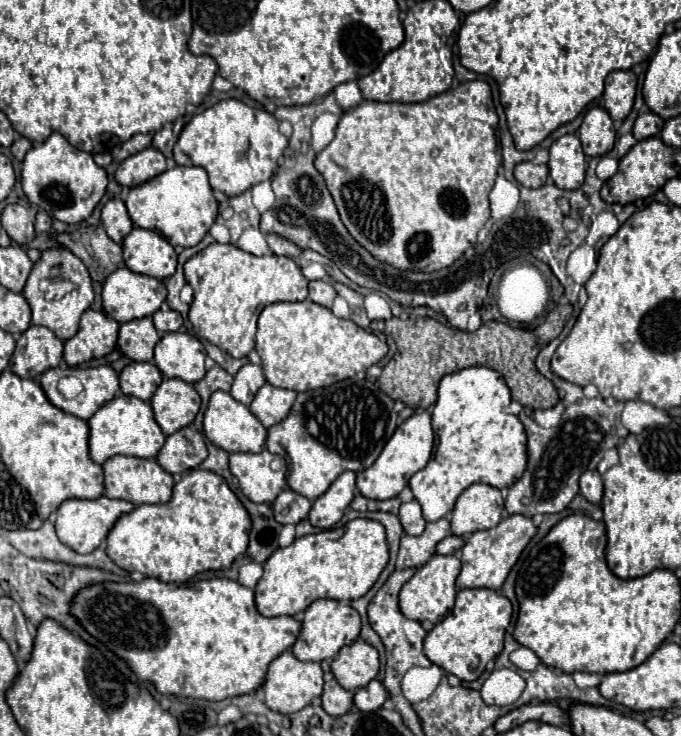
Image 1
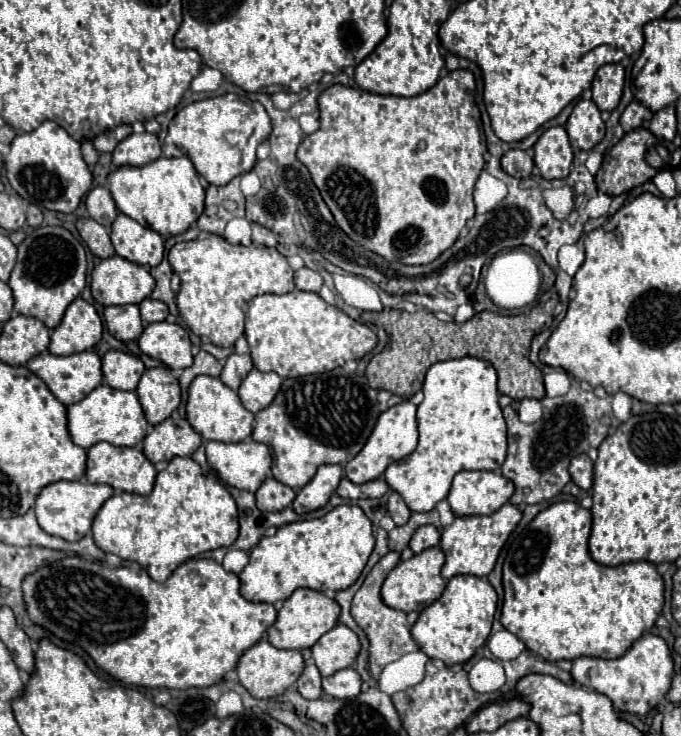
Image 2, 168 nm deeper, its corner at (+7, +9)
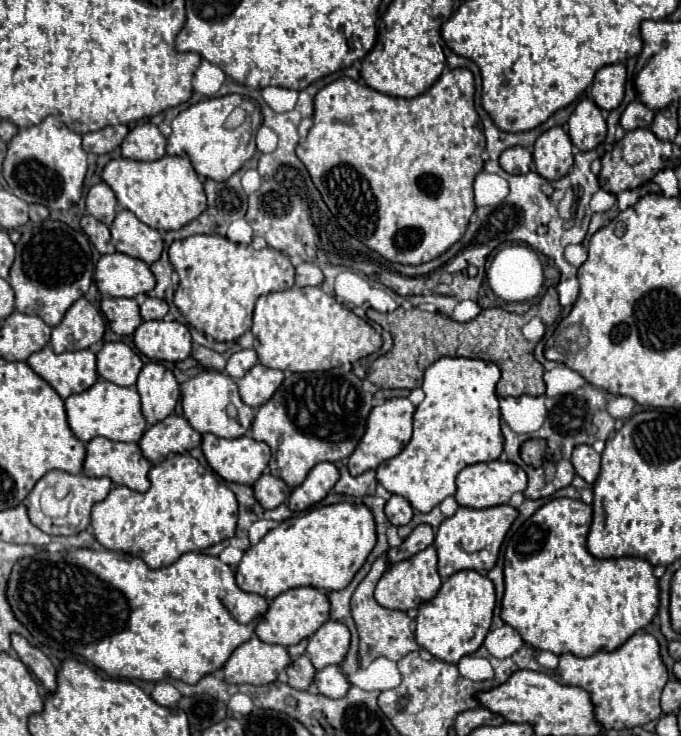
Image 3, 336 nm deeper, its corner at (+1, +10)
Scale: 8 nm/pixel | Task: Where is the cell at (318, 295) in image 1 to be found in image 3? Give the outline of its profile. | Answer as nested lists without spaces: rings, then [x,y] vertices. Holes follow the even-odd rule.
[[[301,263],[297,267],[297,273],[295,273],[295,285],[297,287],[307,287],[307,285],[321,285],[323,283],[323,273],[317,265],[313,263]]]

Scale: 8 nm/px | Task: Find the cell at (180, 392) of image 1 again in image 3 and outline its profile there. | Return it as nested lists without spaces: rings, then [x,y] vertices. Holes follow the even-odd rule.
[[[147,363],[137,379],[143,415],[149,425],[169,417],[179,401],[181,389],[171,369],[161,363]]]

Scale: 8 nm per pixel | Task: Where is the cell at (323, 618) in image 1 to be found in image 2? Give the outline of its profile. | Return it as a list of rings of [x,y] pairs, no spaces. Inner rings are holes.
[[[297,588],[285,602],[283,608],[277,612],[275,624],[271,624],[265,632],[267,642],[273,644],[275,648],[287,648],[287,650],[303,650],[311,648],[321,634],[329,632],[339,618],[341,608],[337,606],[335,600],[327,598],[323,592],[309,590],[309,588]]]

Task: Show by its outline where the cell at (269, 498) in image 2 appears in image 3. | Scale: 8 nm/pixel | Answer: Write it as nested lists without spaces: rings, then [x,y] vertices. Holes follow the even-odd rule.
[[[263,473],[263,477],[259,477],[259,481],[253,485],[255,491],[255,499],[265,507],[265,509],[275,509],[281,503],[287,501],[287,497],[291,497],[291,487],[287,487],[281,479]]]

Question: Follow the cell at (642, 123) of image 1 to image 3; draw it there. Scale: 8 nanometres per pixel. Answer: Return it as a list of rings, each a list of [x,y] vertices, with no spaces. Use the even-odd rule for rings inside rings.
[[[633,101],[633,103],[627,105],[627,109],[621,115],[621,127],[625,131],[639,129],[639,127],[649,127],[651,121],[653,121],[653,117],[655,117],[655,113],[651,109],[647,109],[639,101]]]

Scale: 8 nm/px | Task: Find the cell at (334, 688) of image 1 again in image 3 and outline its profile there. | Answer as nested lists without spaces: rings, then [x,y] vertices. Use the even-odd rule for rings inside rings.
[[[301,655],[299,659],[295,659],[289,667],[287,667],[287,675],[289,675],[289,685],[299,689],[299,691],[307,691],[315,679],[317,669],[311,665],[307,655]]]

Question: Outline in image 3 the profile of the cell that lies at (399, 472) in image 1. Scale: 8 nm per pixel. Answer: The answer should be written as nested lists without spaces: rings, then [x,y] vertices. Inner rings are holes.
[[[407,397],[387,399],[383,405],[375,407],[369,413],[367,429],[365,429],[363,439],[359,441],[355,453],[349,457],[349,463],[347,463],[349,473],[359,475],[359,473],[365,473],[367,469],[377,469],[383,461],[399,455],[403,451],[403,445],[407,445],[407,441],[411,441],[413,413],[415,413],[415,405]]]

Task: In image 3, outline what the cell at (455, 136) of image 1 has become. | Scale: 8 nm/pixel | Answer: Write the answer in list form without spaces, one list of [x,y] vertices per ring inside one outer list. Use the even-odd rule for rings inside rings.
[[[447,69],[437,83],[427,89],[427,93],[413,97],[413,99],[399,99],[399,97],[391,97],[385,93],[379,93],[367,85],[359,85],[357,81],[343,77],[337,79],[329,85],[325,85],[317,95],[315,95],[315,115],[313,115],[313,127],[309,129],[309,135],[305,141],[301,141],[297,145],[297,157],[305,163],[315,187],[319,189],[319,193],[323,195],[323,201],[327,203],[327,207],[331,209],[331,213],[337,217],[339,225],[355,239],[359,239],[361,243],[365,243],[369,249],[377,251],[381,257],[385,257],[387,261],[393,263],[405,263],[405,265],[421,265],[427,261],[437,259],[441,253],[445,253],[451,245],[455,245],[467,225],[469,225],[469,217],[475,211],[475,201],[473,201],[473,181],[477,177],[477,173],[483,169],[483,159],[481,153],[485,149],[485,135],[479,129],[479,115],[475,111],[475,85],[473,85],[473,73],[469,69]]]

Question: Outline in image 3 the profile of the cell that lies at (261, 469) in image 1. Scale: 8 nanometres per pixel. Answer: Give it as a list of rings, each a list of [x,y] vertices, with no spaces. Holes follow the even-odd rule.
[[[211,433],[203,435],[203,453],[211,469],[225,481],[253,485],[269,465],[271,451],[253,437],[223,439]]]

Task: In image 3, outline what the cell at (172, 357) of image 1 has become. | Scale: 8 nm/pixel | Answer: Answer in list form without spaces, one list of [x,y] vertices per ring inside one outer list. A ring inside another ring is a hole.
[[[143,321],[133,333],[135,347],[155,361],[183,361],[191,355],[191,333],[177,321]]]

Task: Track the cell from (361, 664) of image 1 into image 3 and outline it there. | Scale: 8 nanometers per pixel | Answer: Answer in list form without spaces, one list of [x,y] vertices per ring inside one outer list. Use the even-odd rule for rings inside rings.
[[[327,621],[317,633],[309,637],[307,655],[315,669],[325,669],[329,665],[341,665],[347,657],[351,645],[351,633],[347,625],[339,621]]]

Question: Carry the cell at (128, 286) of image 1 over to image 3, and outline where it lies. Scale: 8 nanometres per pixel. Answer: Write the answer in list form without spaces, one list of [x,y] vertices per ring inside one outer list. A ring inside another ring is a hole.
[[[111,253],[97,261],[95,285],[103,297],[135,297],[155,289],[155,275],[145,261]]]

